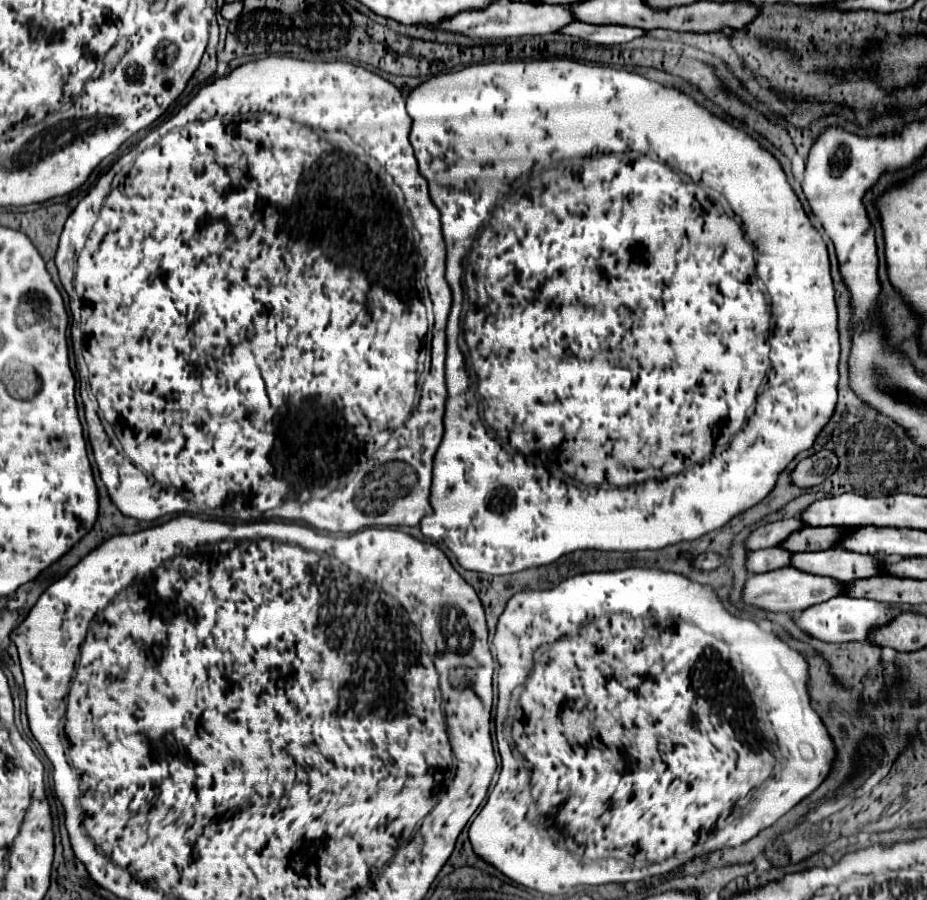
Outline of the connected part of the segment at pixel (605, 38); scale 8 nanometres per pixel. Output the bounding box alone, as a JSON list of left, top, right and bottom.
[565,21,645,45]

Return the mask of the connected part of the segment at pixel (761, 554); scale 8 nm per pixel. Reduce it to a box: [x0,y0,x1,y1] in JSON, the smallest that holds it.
[747,547,793,573]

